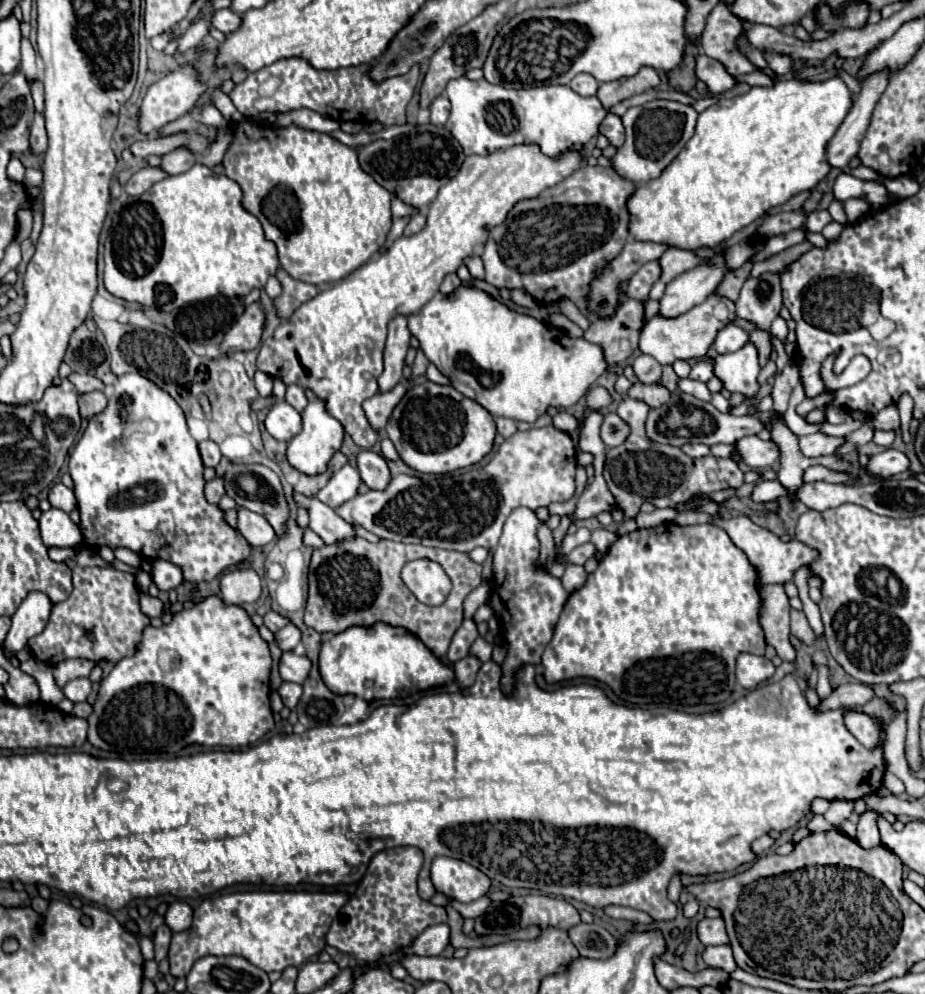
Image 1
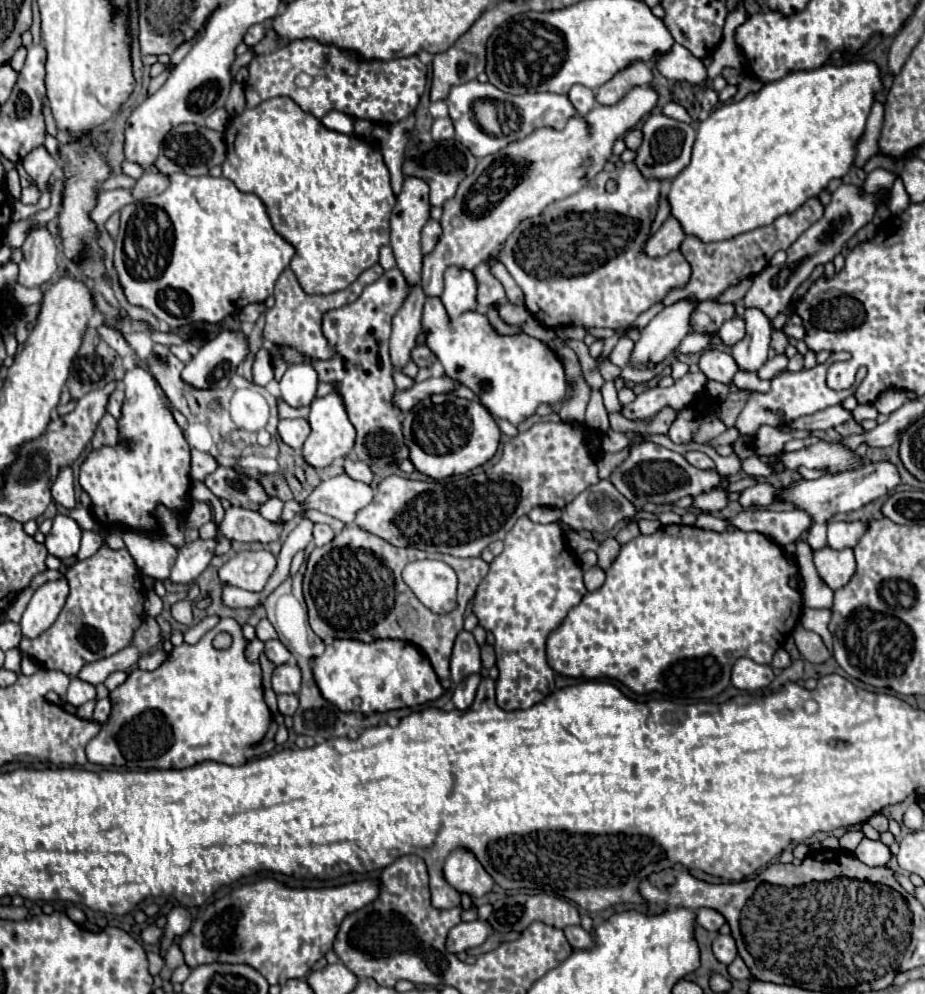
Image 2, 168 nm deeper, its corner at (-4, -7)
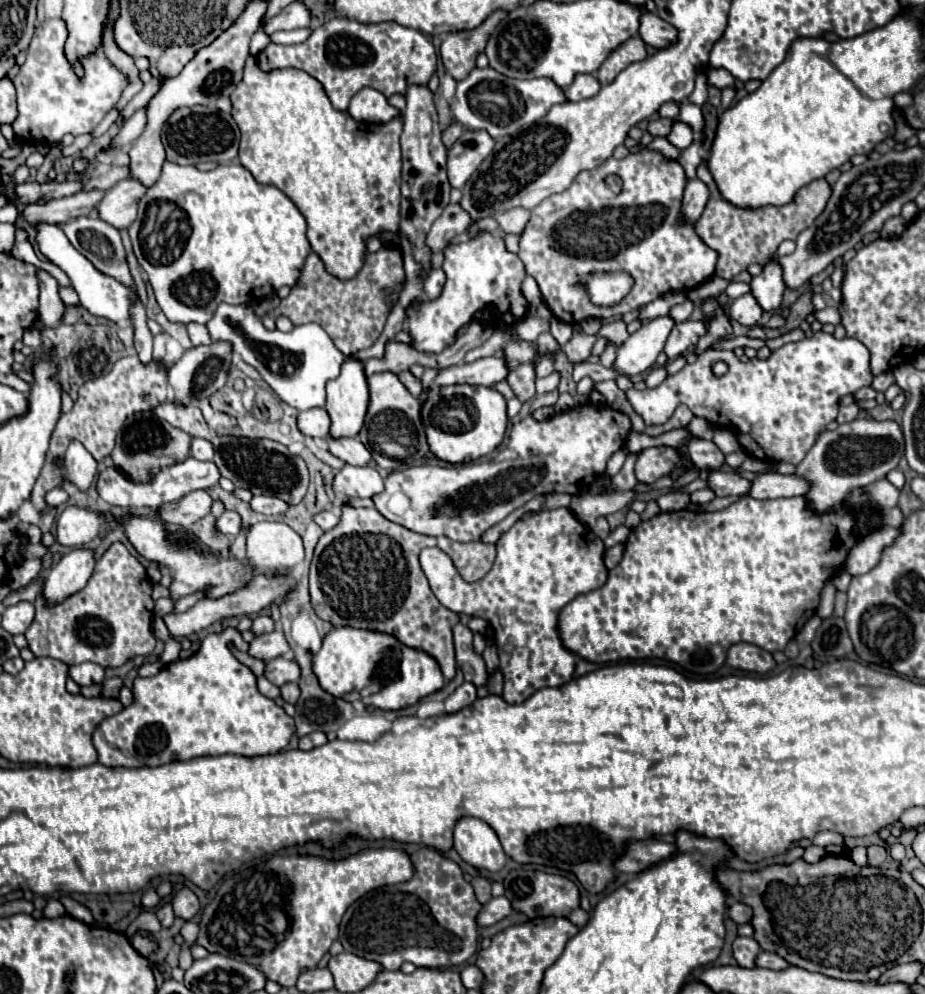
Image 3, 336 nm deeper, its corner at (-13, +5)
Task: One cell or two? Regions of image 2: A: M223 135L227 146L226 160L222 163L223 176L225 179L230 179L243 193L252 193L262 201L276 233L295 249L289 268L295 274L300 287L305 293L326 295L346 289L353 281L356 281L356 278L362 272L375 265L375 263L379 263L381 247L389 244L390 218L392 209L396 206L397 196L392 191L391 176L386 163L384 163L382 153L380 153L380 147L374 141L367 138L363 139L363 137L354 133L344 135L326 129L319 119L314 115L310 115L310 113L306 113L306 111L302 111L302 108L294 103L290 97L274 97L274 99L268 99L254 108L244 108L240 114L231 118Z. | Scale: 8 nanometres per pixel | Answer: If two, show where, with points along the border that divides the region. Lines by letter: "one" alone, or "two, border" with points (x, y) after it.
A: one

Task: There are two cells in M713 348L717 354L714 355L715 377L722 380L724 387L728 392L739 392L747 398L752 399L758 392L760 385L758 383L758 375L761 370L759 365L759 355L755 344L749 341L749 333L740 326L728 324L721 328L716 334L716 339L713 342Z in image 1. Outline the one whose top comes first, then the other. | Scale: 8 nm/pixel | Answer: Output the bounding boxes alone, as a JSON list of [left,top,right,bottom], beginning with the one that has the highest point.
[[713,324,749,355],[714,341,761,399]]

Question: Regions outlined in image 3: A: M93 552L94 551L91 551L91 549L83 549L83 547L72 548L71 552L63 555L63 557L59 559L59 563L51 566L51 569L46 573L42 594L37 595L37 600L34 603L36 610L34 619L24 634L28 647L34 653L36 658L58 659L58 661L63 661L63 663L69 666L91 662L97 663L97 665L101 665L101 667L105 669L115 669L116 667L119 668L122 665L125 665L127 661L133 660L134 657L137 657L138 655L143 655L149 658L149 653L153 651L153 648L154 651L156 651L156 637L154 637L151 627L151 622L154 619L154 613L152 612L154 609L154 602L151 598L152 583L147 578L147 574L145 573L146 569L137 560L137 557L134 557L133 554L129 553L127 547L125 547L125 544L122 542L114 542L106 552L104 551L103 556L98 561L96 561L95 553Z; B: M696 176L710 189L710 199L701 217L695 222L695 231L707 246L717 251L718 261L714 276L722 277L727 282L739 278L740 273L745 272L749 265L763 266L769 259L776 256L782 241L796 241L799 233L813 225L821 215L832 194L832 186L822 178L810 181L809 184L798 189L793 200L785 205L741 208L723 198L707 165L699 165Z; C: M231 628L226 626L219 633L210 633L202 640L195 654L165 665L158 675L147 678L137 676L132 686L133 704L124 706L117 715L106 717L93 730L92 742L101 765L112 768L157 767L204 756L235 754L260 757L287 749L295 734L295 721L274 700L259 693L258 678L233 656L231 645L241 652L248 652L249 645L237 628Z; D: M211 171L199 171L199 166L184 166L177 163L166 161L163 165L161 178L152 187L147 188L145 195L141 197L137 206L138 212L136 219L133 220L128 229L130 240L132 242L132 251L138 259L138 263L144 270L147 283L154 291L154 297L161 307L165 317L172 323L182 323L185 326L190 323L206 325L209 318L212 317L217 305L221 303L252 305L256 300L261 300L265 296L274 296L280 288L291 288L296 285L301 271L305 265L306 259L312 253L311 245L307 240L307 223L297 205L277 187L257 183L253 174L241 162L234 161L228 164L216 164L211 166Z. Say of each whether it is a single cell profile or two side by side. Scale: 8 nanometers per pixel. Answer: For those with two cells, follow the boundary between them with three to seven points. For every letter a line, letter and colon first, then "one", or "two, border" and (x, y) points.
A: two, border (96, 561), (88, 581), (73, 594), (60, 602), (54, 603), (49, 602), (43, 594)
B: one
C: one
D: one

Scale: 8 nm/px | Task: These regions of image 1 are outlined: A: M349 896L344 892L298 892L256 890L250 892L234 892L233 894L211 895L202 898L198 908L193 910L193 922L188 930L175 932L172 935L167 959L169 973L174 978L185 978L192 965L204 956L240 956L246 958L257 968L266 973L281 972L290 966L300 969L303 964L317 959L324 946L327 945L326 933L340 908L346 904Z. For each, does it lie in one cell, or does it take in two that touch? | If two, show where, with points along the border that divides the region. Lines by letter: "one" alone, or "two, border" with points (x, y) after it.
A: one

